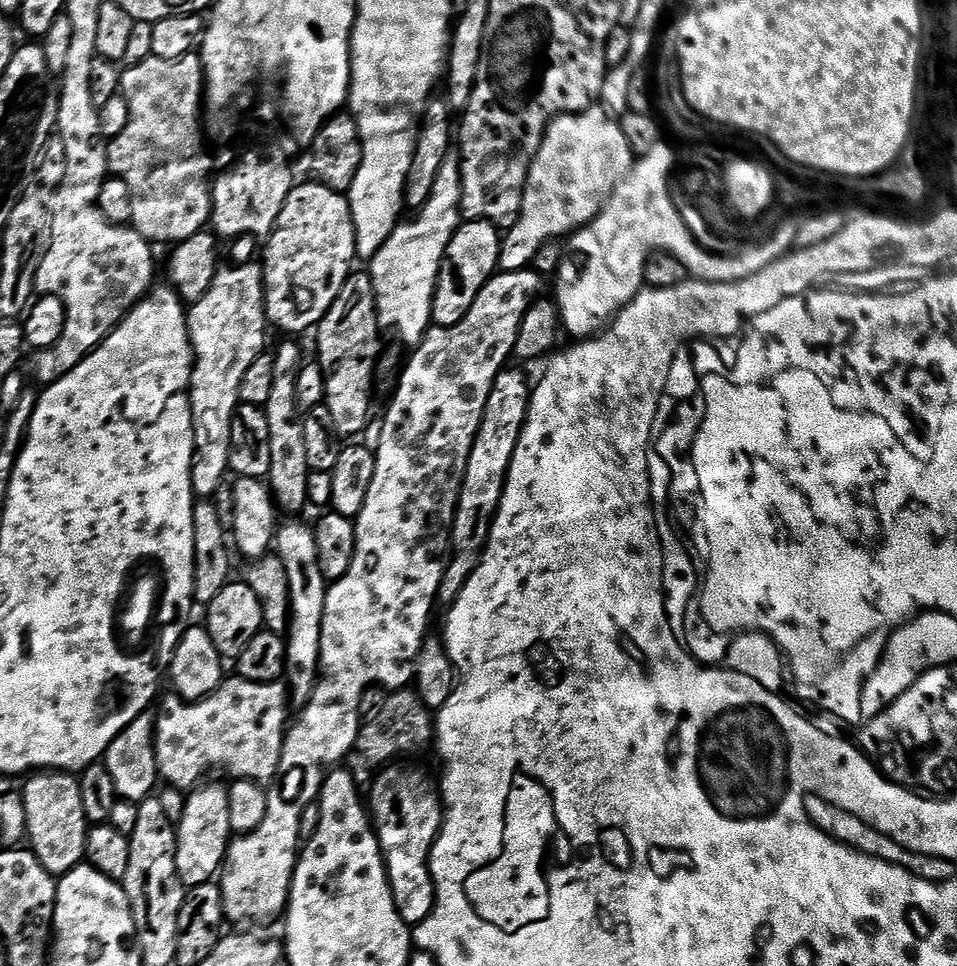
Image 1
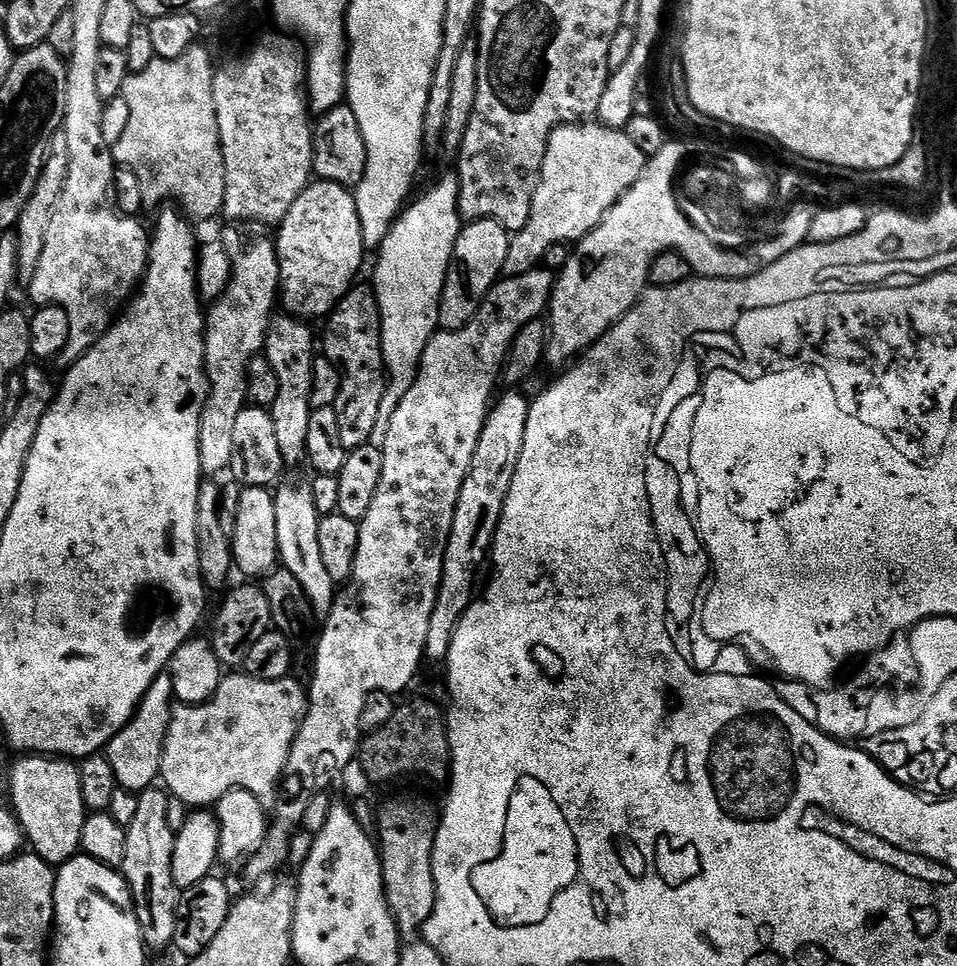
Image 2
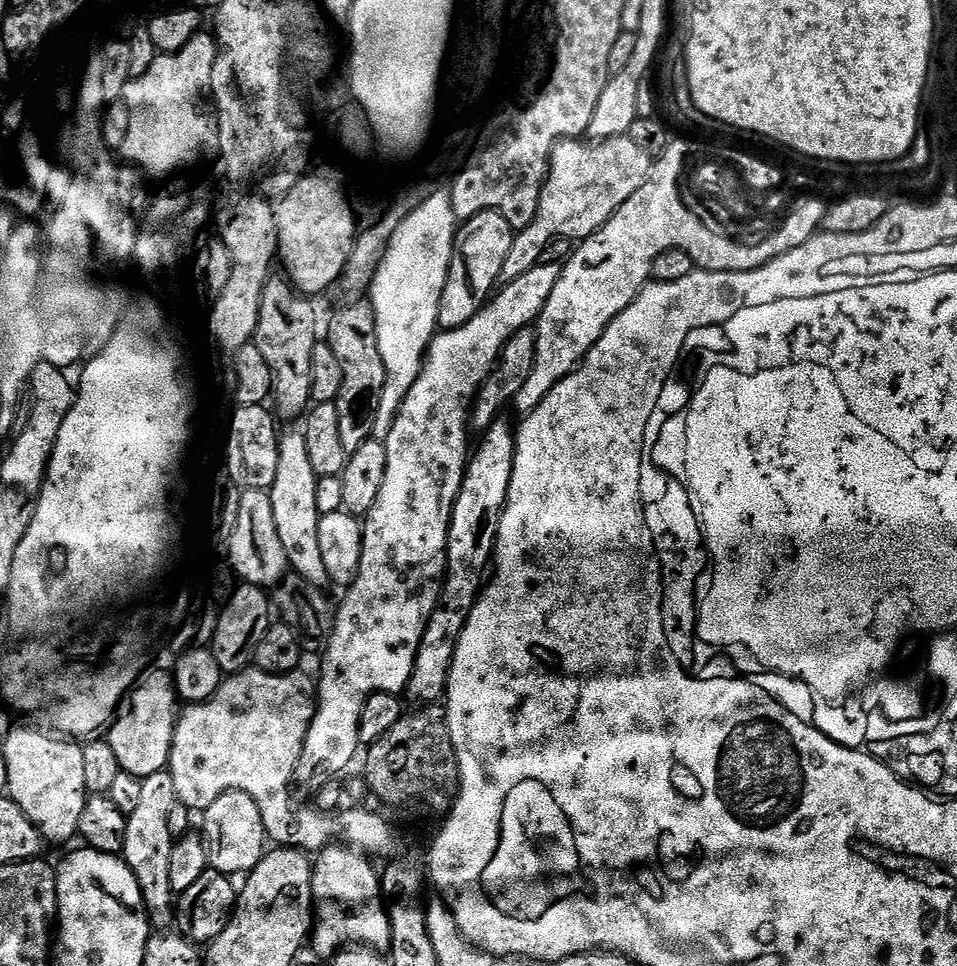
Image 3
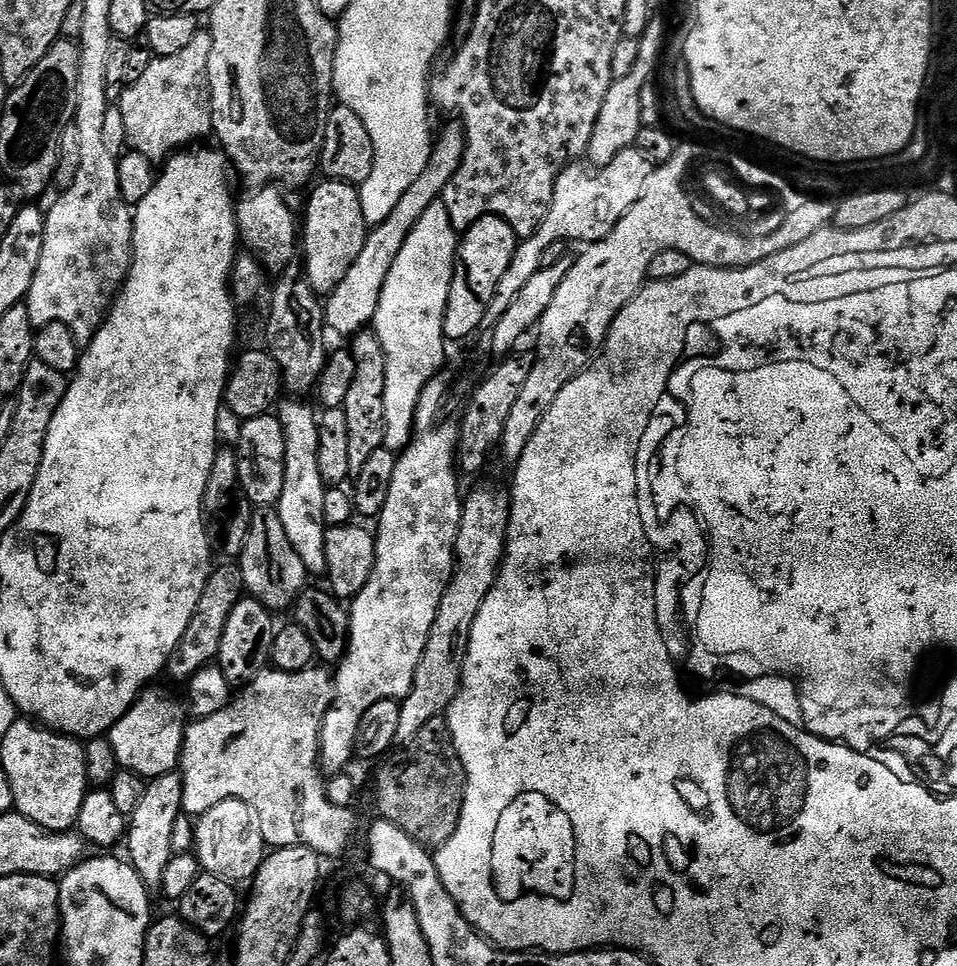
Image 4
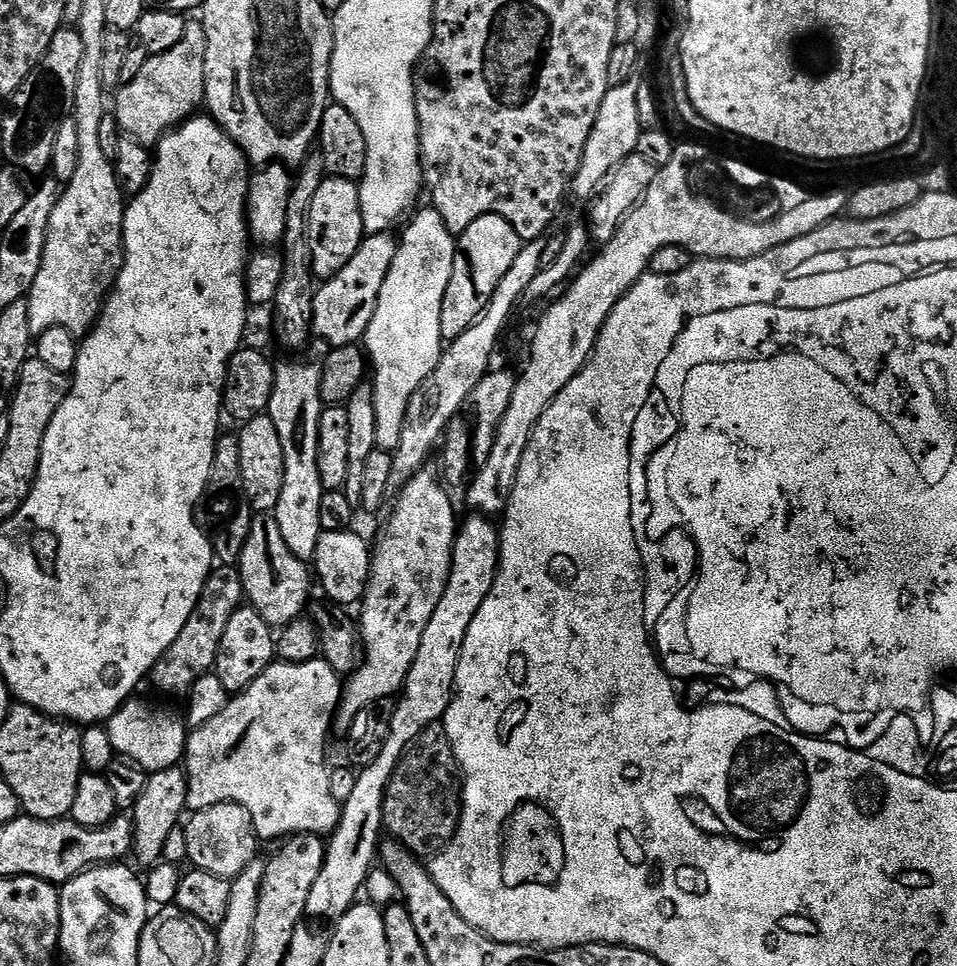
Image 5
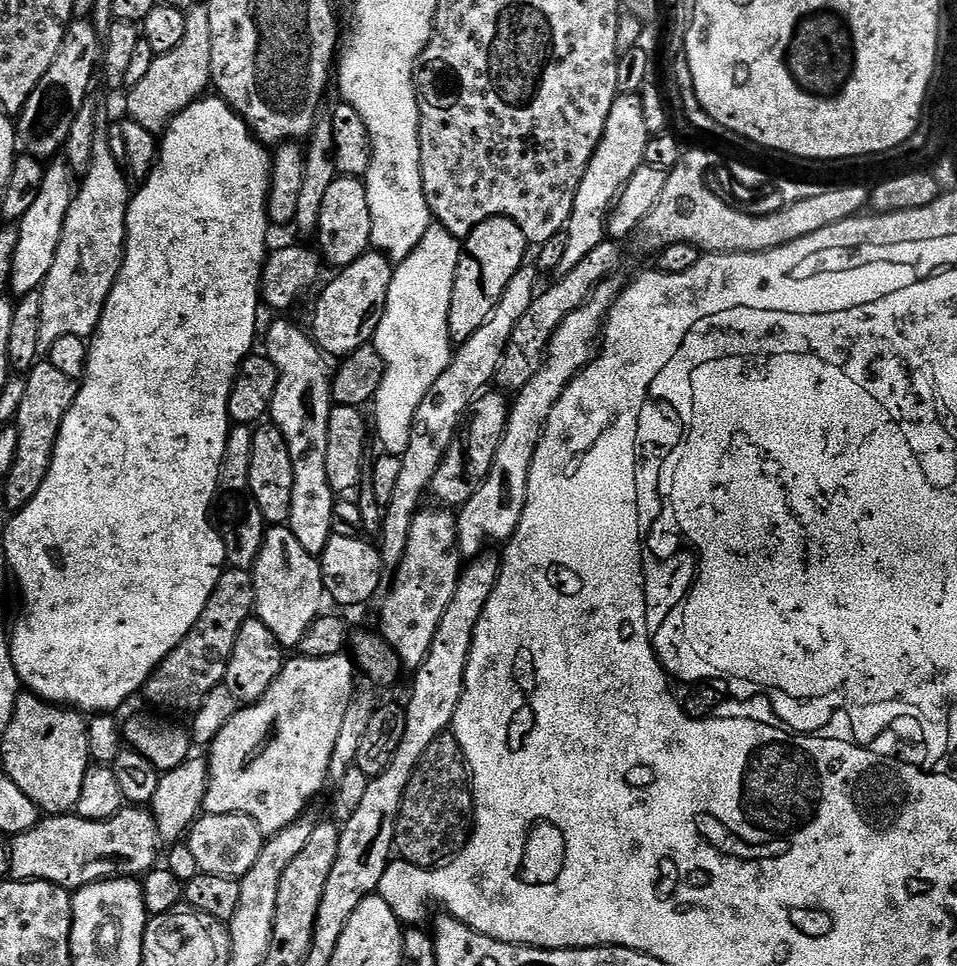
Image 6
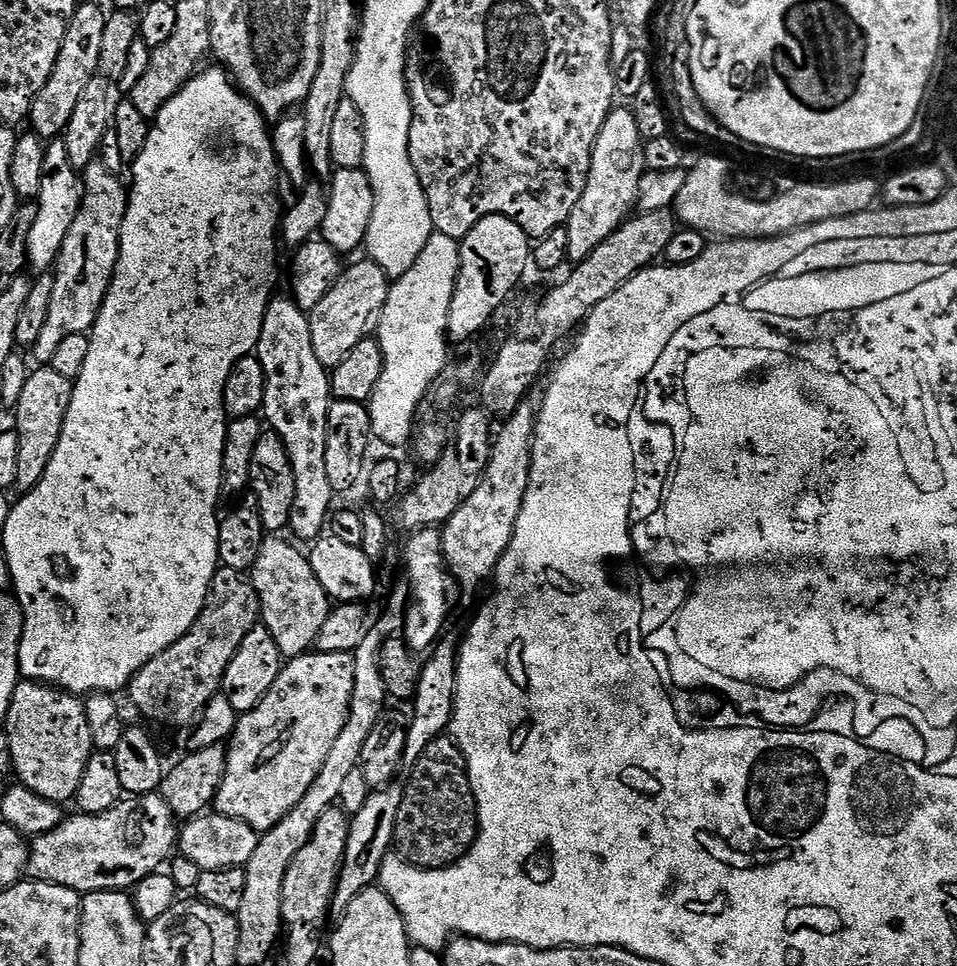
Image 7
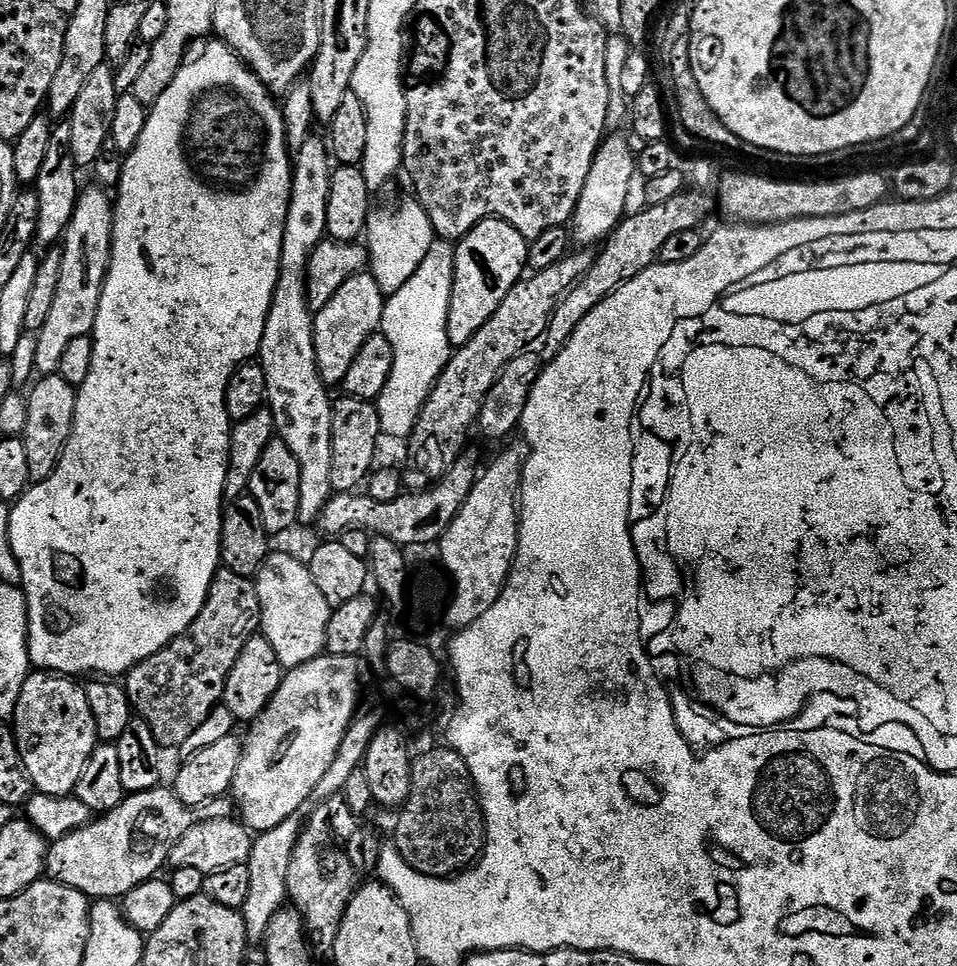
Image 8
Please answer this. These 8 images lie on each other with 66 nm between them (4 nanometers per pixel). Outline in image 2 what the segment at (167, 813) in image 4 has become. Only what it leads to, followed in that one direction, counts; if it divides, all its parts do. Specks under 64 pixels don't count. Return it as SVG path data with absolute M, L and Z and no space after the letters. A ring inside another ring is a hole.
M151 786L139 793L138 810L126 829L126 858L122 865L122 875L132 891L132 901L136 907L138 926L142 930L145 949L169 947L174 938L176 925L176 903L180 892L172 877L172 859L176 833L167 822L167 802L169 793L163 787Z

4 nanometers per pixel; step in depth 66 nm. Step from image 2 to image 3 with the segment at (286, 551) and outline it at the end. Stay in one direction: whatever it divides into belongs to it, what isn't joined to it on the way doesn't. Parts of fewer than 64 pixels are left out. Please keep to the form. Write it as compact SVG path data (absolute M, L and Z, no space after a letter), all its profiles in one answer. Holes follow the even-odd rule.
M298 430L283 433L279 444L277 477L269 491L271 505L274 506L274 520L278 525L278 536L287 554L291 571L310 582L312 587L324 588L330 581L318 541L318 522L321 517L317 502L318 480L319 477L314 474L310 463L303 433Z

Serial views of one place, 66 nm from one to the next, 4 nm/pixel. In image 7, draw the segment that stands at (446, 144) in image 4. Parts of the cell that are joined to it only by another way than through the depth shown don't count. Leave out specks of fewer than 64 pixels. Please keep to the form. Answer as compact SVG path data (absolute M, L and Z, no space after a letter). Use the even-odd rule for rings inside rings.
M361 258L357 264L349 263L338 282L334 282L330 294L310 309L310 338L314 342L314 354L318 354L318 362L322 362L324 368L337 368L358 342L369 339L379 329L389 287L390 281L382 266Z

